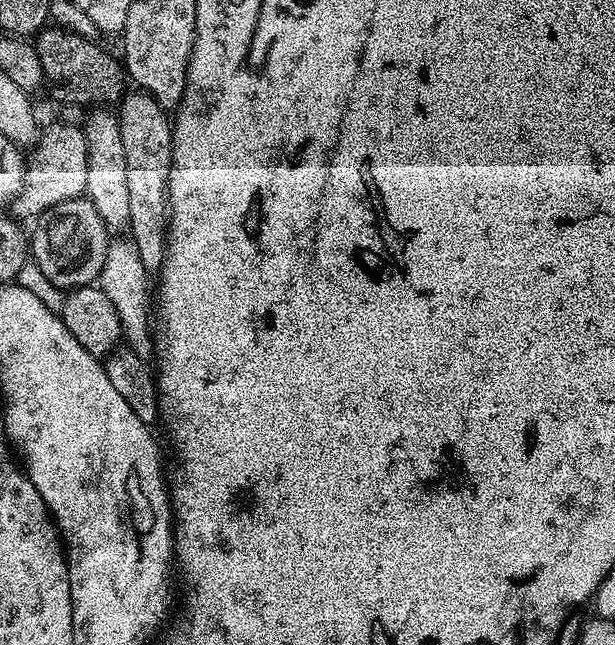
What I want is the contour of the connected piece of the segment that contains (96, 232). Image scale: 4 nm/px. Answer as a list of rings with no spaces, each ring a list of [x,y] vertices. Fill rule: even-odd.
[[[91,200],[58,202],[45,210],[35,224],[36,229],[30,232],[30,256],[54,286],[71,290],[91,285],[99,277],[106,262],[110,229]]]

